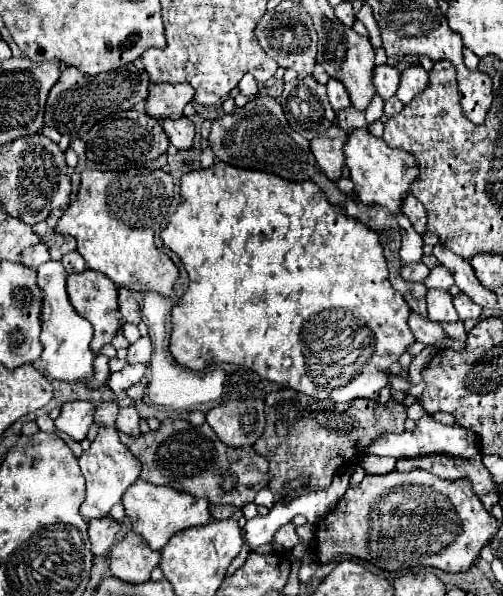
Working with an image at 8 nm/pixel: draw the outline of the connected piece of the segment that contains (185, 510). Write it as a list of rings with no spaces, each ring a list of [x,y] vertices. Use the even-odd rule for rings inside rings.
[[[137,480],[137,484],[131,484],[131,488],[127,488],[127,492],[123,494],[121,502],[123,502],[125,514],[131,518],[131,528],[145,538],[151,550],[161,550],[173,534],[185,528],[203,526],[211,520],[207,500],[195,500],[185,492],[175,492],[173,488],[155,486],[145,480]]]

